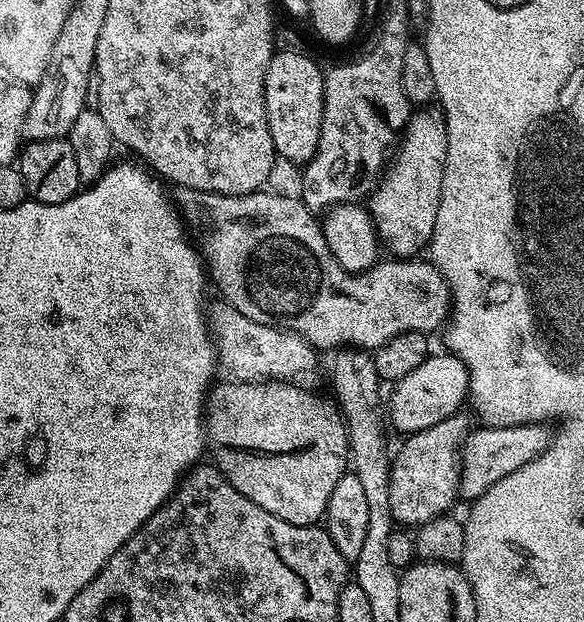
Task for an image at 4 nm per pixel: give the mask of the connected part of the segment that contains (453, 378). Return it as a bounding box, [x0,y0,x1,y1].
[387,351,469,435]

